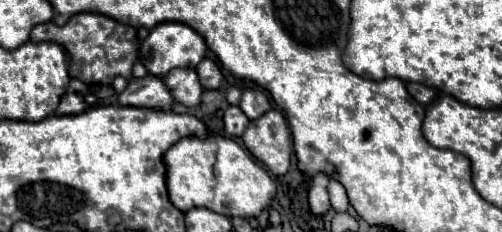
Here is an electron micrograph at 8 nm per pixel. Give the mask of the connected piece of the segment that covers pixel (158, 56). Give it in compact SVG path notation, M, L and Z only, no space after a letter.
M159 23L141 43L139 57L151 75L165 77L175 67L197 67L205 51L205 39L189 25Z

